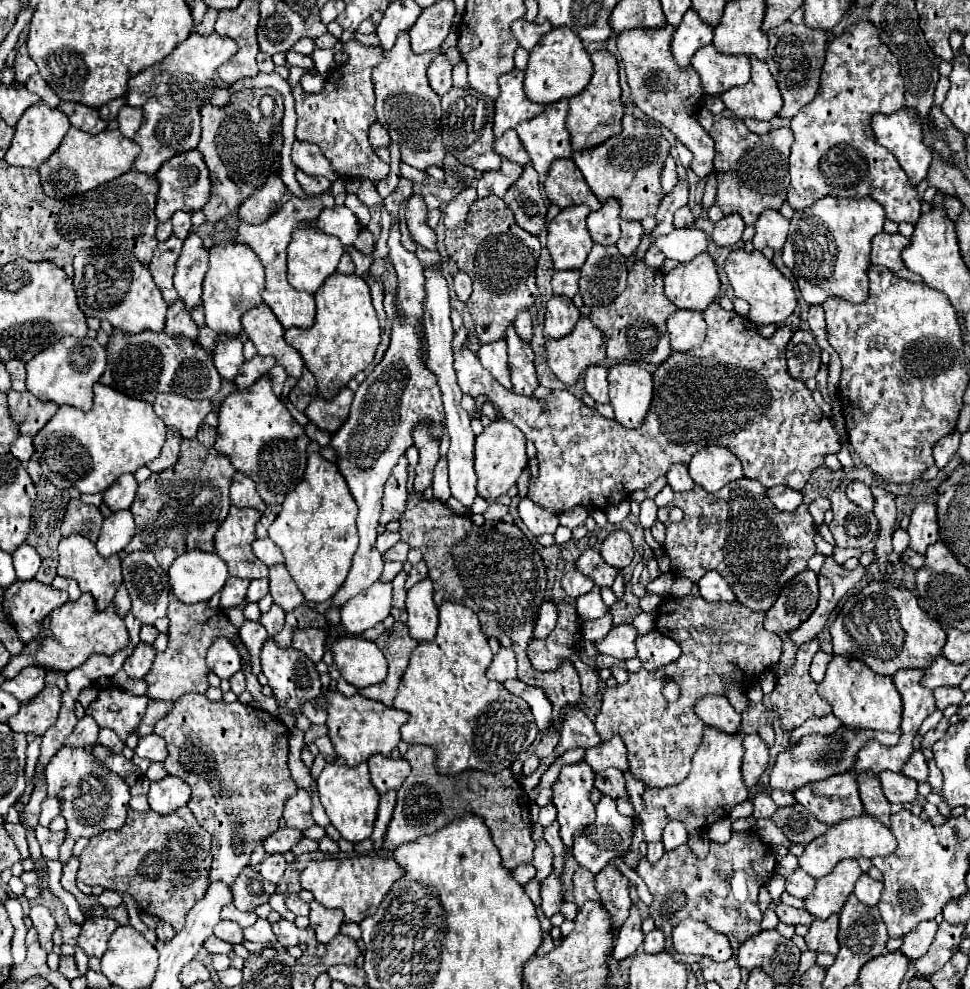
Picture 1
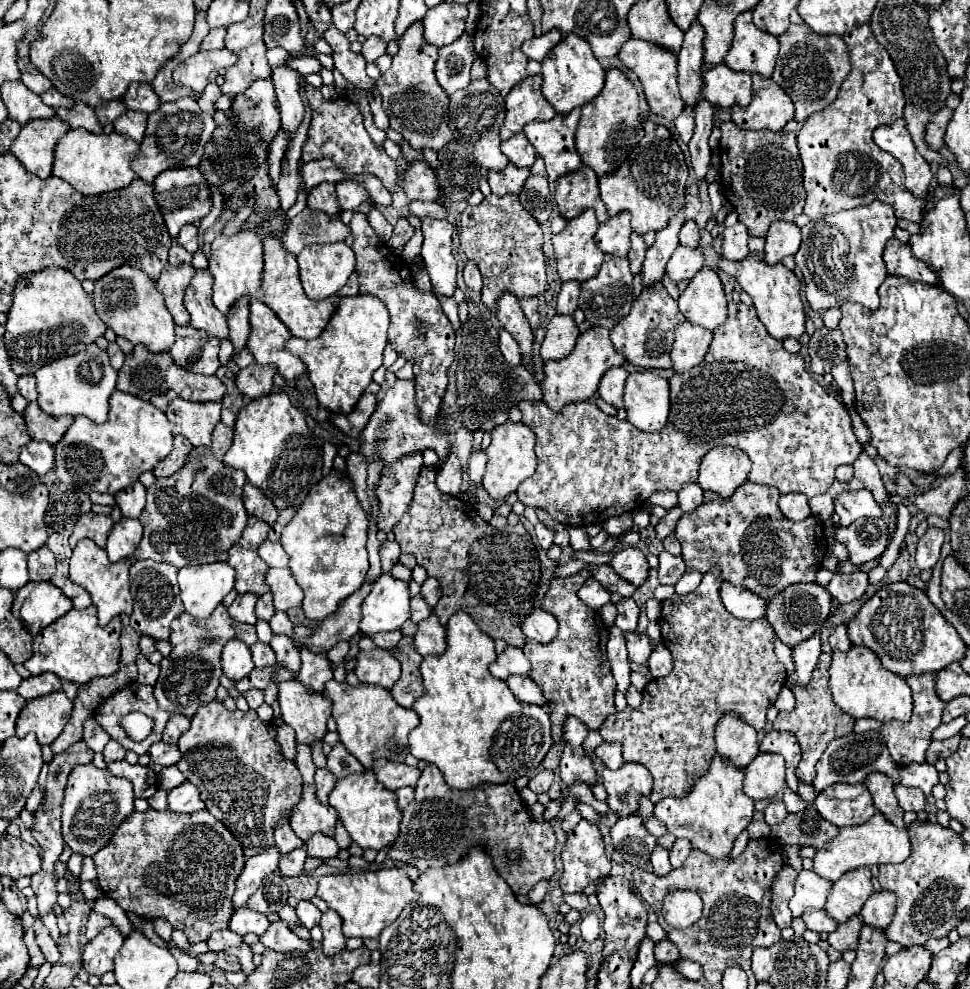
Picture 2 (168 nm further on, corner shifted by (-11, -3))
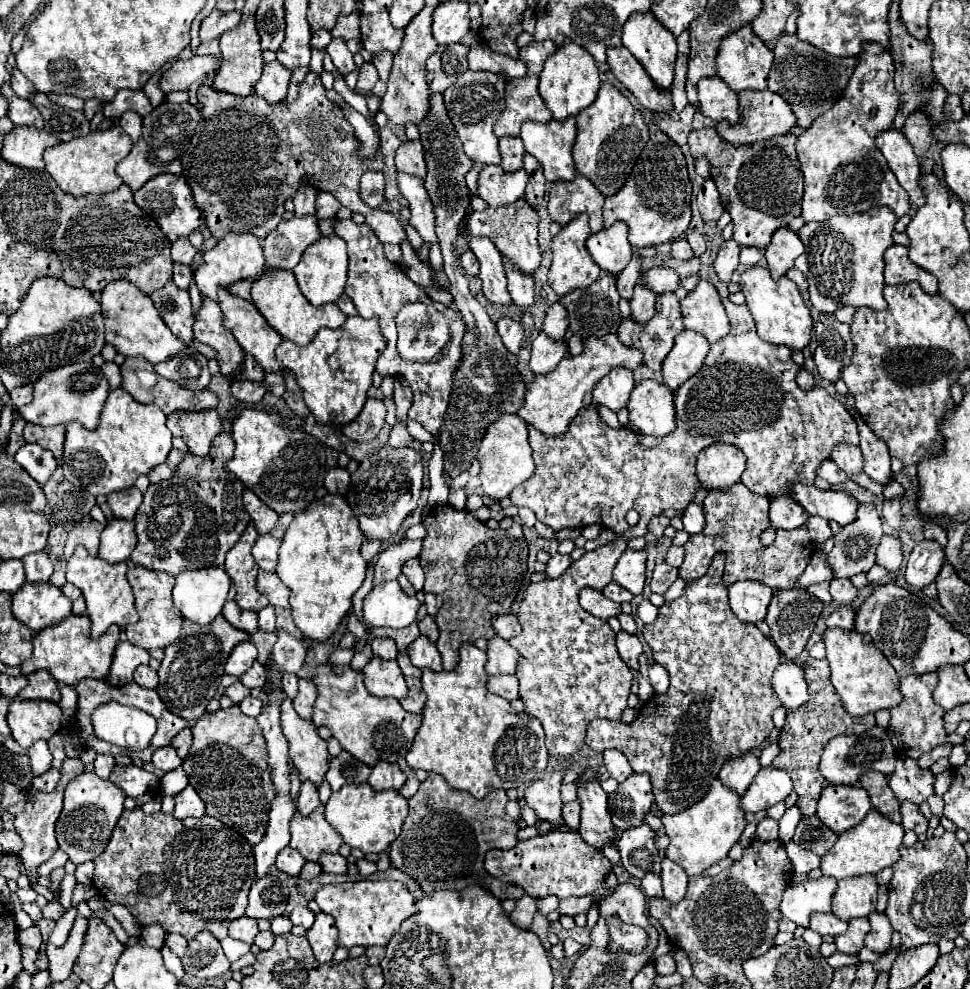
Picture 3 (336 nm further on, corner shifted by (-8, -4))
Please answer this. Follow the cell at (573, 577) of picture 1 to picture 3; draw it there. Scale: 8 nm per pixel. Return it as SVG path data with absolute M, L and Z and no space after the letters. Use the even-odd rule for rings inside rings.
M587 587L581 589L579 603L585 611L589 611L591 615L601 617L601 619L609 619L609 617L615 617L621 613L621 603L615 603L615 601L603 597L601 591L587 589Z

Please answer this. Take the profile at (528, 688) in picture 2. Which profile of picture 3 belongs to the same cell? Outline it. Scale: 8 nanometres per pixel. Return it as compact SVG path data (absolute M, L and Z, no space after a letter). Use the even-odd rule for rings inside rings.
M501 675L501 677L489 677L487 683L489 691L495 695L501 695L509 701L519 699L519 691L517 691L517 677L515 675Z

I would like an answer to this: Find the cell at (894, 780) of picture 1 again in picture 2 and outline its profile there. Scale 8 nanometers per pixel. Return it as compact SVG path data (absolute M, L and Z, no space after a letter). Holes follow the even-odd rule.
M896 786L896 796L898 796L898 802L900 806L908 812L922 812L926 810L926 798L924 794L920 792L920 788L906 788L906 786Z

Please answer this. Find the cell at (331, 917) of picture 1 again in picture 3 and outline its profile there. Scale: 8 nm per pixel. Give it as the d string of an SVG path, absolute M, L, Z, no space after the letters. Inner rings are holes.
M319 913L315 917L313 927L307 931L307 939L309 939L315 959L319 963L331 961L333 953L337 949L337 929L335 929L333 917L327 913Z

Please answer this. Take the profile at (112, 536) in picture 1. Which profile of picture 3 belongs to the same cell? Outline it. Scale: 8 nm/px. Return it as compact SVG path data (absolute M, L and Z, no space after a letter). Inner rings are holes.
M113 519L107 523L105 531L101 533L99 557L105 559L107 563L121 563L131 557L135 545L137 545L135 523Z

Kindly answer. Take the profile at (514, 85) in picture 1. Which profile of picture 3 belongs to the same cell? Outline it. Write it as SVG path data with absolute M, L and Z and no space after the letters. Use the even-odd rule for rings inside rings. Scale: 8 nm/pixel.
M527 75L521 79L511 79L505 87L505 111L495 123L495 135L519 135L523 121L549 121L551 111L543 103L539 91L538 75Z

